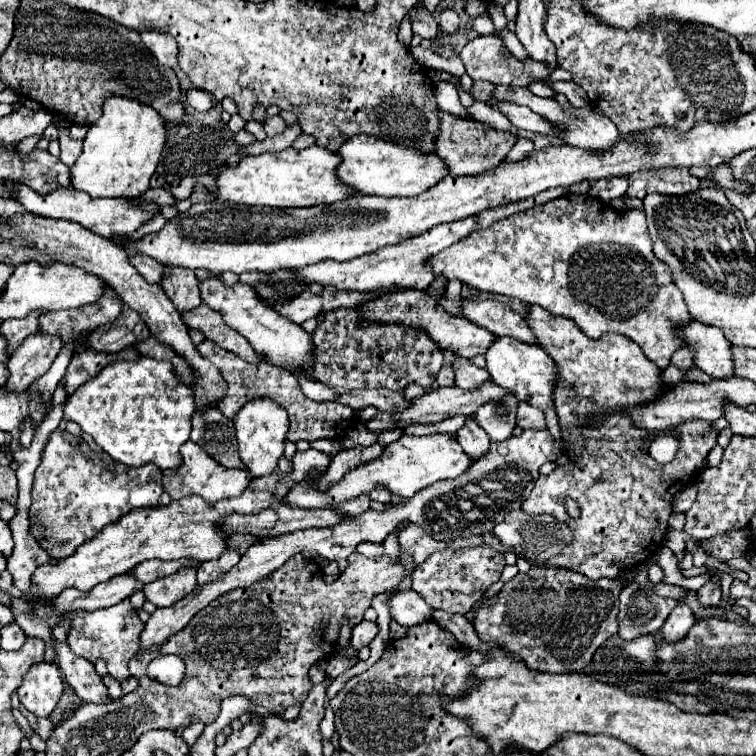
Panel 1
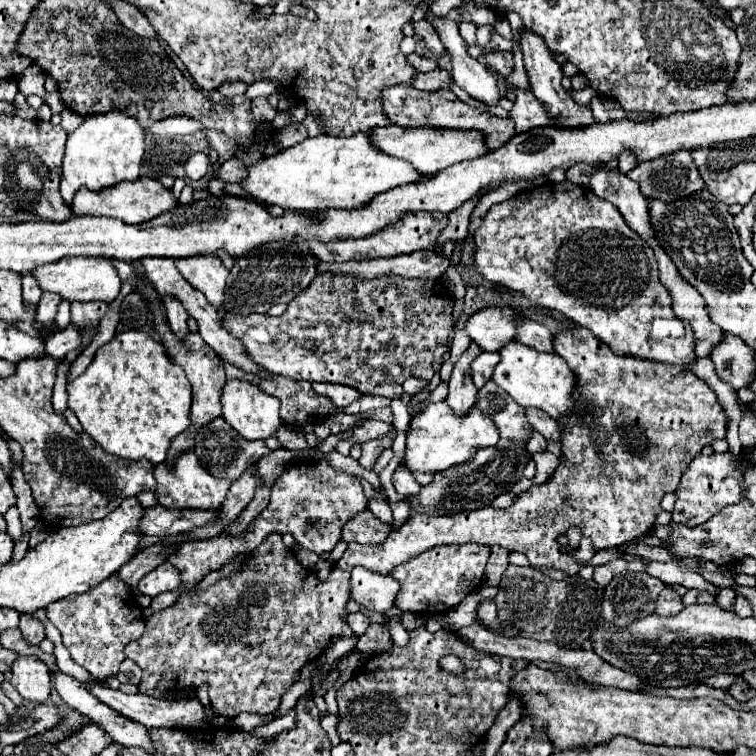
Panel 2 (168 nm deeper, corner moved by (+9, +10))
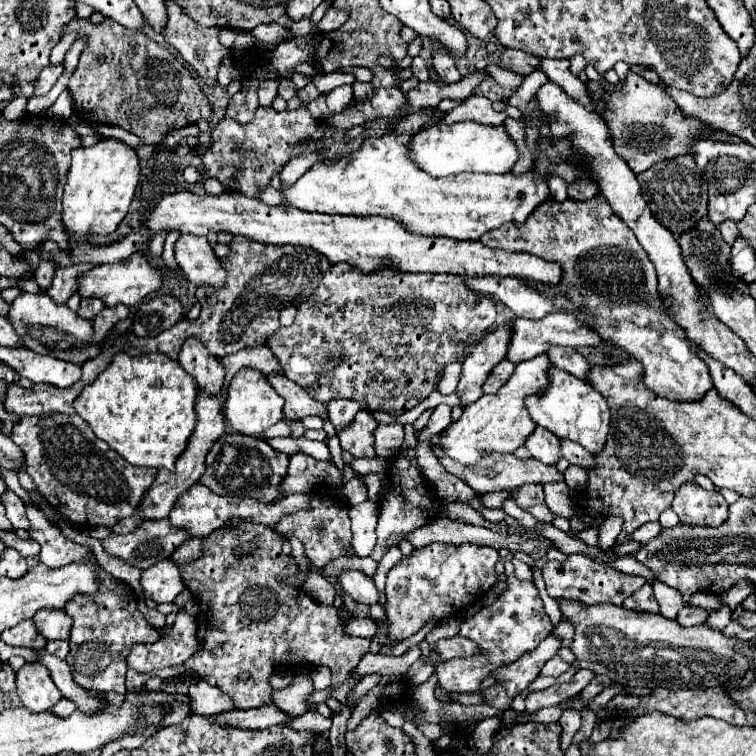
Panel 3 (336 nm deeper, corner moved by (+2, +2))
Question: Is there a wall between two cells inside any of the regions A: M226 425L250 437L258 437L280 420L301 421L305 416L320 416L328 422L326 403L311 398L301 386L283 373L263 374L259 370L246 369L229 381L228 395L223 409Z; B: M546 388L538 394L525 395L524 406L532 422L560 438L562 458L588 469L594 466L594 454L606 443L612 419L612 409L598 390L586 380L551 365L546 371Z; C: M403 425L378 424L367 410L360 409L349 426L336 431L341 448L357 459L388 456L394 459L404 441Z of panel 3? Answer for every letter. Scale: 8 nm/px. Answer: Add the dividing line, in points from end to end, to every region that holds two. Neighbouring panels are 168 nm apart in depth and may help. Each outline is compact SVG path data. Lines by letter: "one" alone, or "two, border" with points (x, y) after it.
A: two, border (266, 375), (265, 379), (283, 400), (282, 411), (284, 418)
B: two, border (560, 439), (564, 437), (575, 441), (593, 455)
C: two, border (378, 424), (372, 434), (372, 447), (376, 456)

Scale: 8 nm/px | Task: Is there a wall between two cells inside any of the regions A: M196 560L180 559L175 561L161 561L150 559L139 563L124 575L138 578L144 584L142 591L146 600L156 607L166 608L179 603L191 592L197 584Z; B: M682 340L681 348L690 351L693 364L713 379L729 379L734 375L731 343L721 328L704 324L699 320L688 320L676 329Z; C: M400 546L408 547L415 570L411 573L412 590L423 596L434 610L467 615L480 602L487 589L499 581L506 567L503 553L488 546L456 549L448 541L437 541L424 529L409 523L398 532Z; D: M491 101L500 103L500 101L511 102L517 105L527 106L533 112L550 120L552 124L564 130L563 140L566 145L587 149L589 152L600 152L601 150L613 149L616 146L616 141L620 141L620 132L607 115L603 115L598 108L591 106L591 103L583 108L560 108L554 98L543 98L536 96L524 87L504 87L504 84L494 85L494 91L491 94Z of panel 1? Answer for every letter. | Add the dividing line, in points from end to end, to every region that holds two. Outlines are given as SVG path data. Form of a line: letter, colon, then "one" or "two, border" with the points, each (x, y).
A: two, border (195, 568), (193, 566), (184, 566), (176, 572), (162, 575), (144, 585)
B: one
C: two, border (451, 545), (431, 553), (415, 567)
D: one

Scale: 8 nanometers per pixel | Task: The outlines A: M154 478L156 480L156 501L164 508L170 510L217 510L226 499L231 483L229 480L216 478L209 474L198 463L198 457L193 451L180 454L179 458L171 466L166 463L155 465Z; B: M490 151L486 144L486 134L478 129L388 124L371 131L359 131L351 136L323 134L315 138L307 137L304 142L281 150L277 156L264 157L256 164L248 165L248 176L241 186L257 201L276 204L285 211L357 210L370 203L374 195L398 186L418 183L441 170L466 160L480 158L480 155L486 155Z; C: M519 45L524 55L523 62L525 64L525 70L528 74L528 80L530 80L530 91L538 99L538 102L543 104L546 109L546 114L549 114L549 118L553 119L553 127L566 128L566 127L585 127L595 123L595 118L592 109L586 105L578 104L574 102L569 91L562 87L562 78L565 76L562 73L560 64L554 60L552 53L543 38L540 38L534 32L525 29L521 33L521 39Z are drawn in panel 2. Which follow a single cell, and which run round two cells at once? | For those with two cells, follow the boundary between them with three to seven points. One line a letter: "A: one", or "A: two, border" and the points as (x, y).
A: one
B: two, border (371, 131), (370, 136), (372, 140), (385, 153), (406, 159), (419, 172), (429, 176)
C: one

